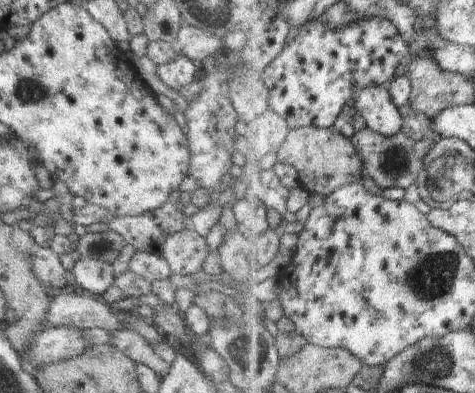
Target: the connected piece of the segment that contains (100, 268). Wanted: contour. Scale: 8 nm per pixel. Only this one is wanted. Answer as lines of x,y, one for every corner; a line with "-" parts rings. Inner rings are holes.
81,258
75,262
72,274
78,290
86,290
96,296
103,296
115,284
114,269
107,262

